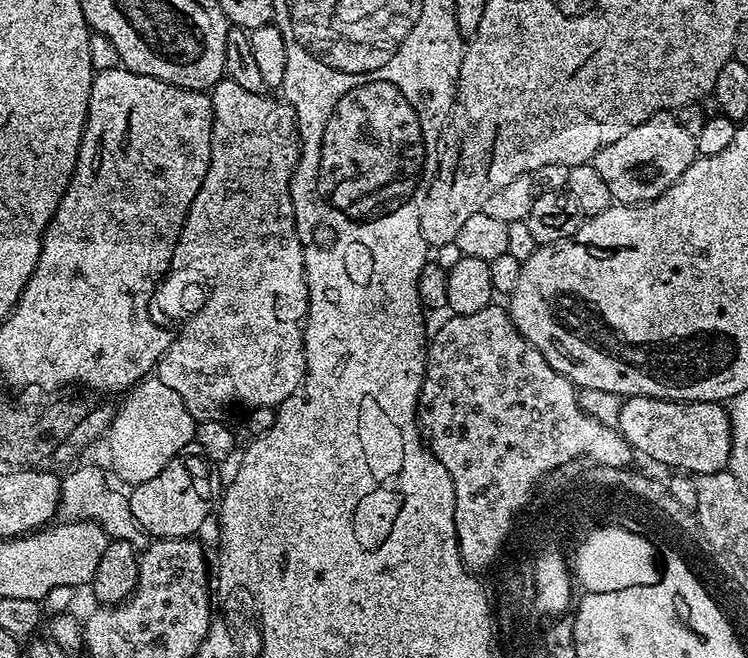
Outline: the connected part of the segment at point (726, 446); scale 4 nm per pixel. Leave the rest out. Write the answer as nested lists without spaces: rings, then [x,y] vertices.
[[[629,396],[624,400],[622,414],[618,414],[618,431],[637,453],[649,456],[656,464],[665,464],[668,470],[679,470],[693,477],[722,472],[728,468],[732,445],[732,424],[728,421],[728,408],[710,400],[659,400],[653,396]]]

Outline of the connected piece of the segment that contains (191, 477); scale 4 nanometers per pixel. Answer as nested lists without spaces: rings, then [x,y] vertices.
[[[179,454],[162,466],[162,470],[154,475],[150,481],[135,485],[127,493],[130,510],[134,510],[134,518],[143,526],[149,537],[165,540],[166,538],[189,538],[197,535],[196,531],[208,520],[208,515],[214,512],[214,496],[212,500],[212,472],[209,461],[203,455],[188,456]]]

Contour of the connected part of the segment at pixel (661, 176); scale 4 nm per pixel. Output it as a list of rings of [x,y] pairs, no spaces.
[[[659,112],[642,122],[642,126],[634,126],[634,130],[622,134],[618,142],[602,146],[590,163],[602,174],[606,186],[610,186],[615,203],[647,204],[674,186],[697,158],[696,137],[684,129],[672,112]]]

